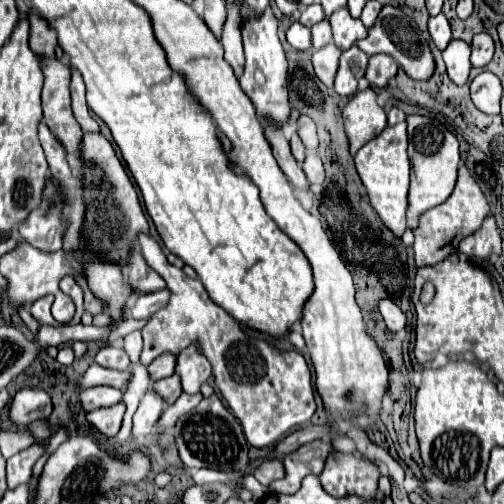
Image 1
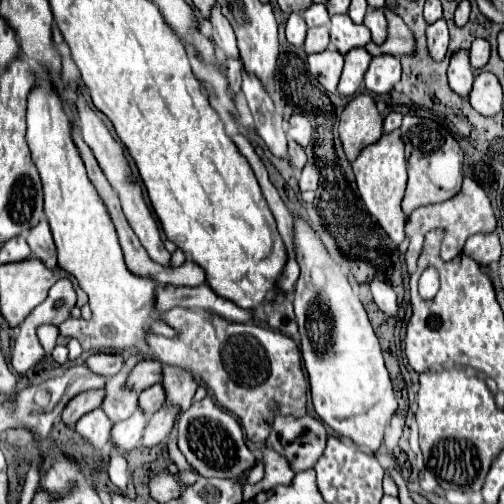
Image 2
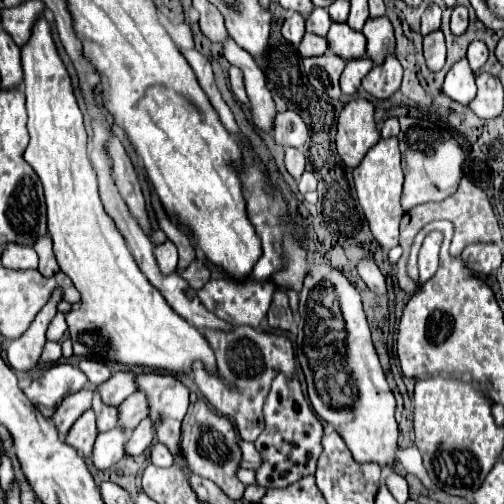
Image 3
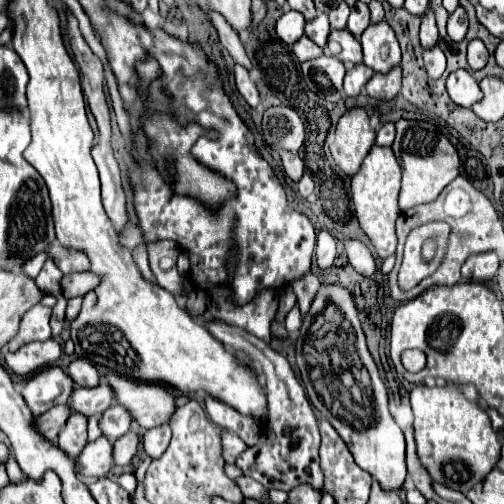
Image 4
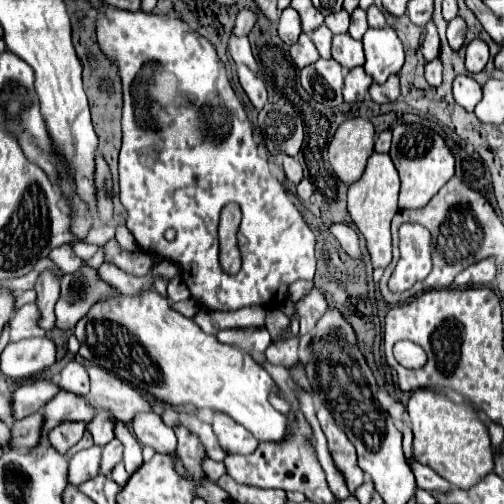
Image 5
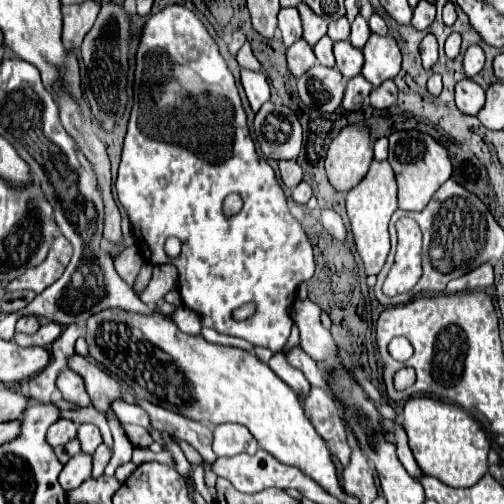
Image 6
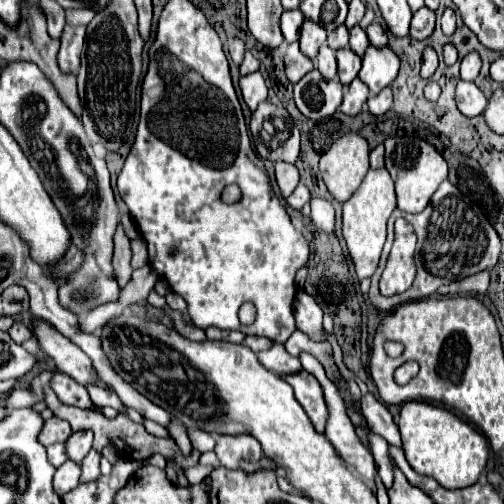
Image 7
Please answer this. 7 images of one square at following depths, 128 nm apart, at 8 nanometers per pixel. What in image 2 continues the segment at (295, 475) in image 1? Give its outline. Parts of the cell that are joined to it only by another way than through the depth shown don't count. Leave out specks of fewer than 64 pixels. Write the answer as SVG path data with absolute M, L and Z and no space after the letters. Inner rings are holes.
M264 448L262 452L262 462L266 466L266 476L264 480L260 480L254 486L244 486L244 500L252 500L252 496L256 496L258 492L276 488L276 486L288 486L294 480L292 468L288 464L288 460L284 460L284 456L280 456L278 452L274 452L272 448Z

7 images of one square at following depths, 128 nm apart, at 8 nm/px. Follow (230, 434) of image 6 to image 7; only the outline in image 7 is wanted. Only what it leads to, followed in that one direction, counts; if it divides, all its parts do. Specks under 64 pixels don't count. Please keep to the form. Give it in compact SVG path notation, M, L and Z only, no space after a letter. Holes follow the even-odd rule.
M220 434L220 436L216 436L214 452L216 452L220 464L228 470L236 470L240 460L256 462L264 456L260 442L248 434L236 434L236 436Z

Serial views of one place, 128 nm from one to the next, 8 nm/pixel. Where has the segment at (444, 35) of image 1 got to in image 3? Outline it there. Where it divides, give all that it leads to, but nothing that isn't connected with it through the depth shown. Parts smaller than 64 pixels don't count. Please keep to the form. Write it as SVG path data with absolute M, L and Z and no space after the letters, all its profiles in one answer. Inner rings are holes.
M440 30L424 36L424 58L430 70L442 70L444 60L446 60L446 44L444 44L444 34Z

